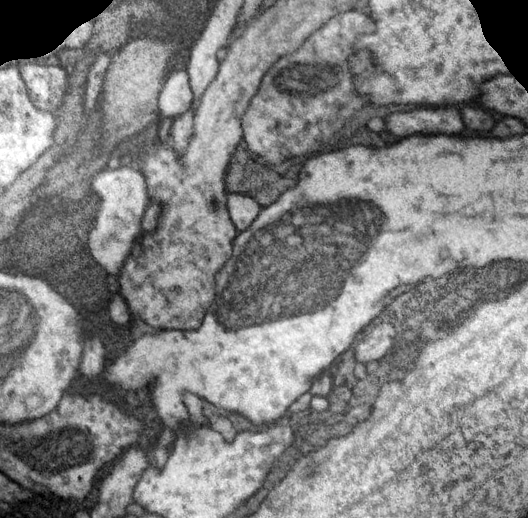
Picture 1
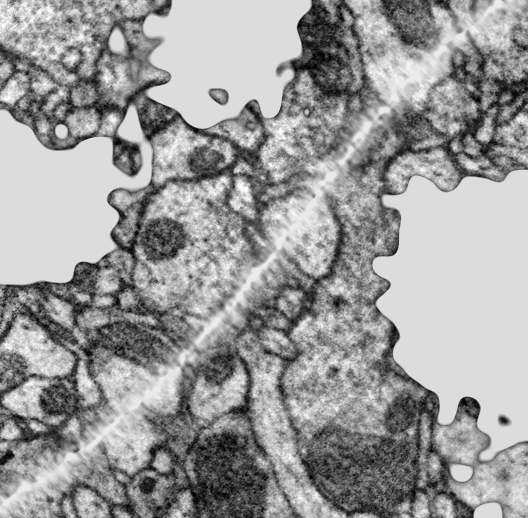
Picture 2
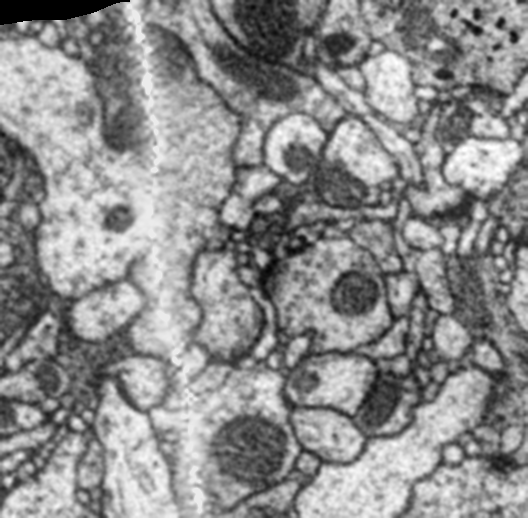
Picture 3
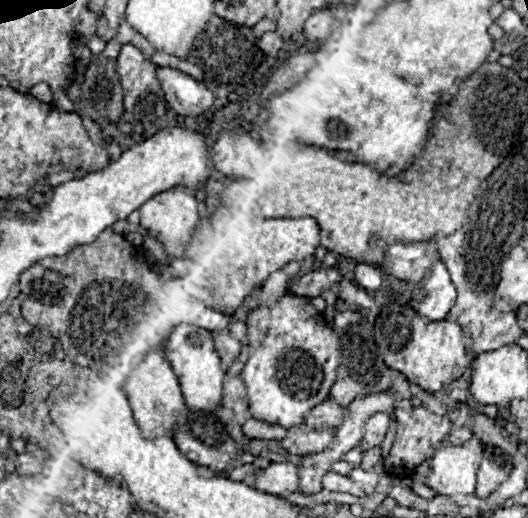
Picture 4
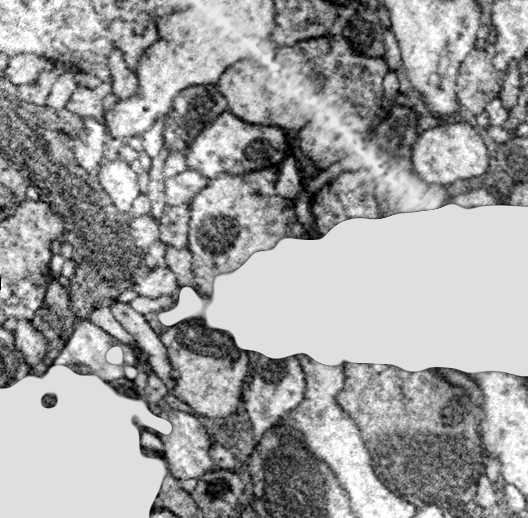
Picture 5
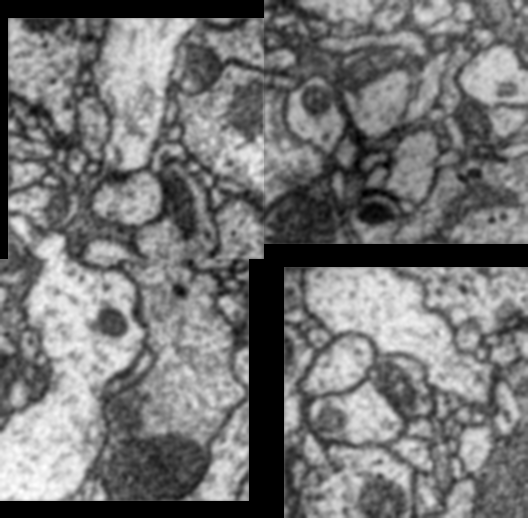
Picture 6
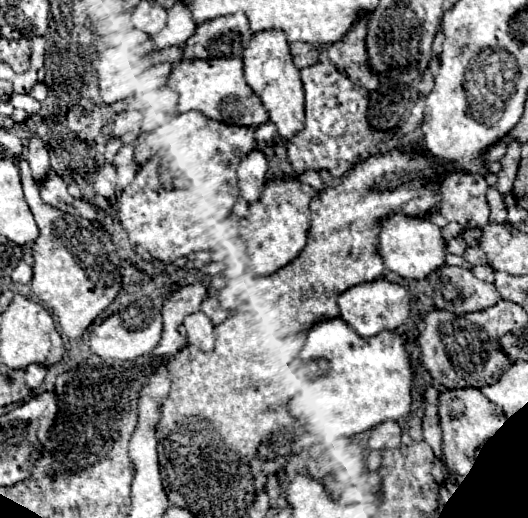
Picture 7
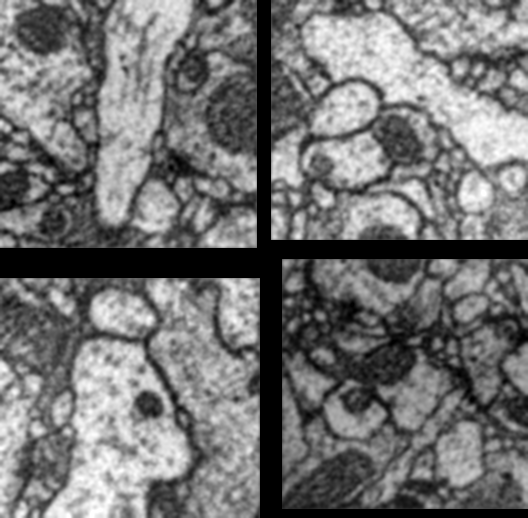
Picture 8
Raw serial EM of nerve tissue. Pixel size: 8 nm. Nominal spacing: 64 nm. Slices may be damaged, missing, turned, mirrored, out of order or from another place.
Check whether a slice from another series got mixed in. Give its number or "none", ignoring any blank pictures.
1

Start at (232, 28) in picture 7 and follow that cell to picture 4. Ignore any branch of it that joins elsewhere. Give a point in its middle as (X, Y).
(202, 436)

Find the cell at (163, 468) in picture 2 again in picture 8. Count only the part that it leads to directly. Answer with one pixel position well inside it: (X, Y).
(421, 471)

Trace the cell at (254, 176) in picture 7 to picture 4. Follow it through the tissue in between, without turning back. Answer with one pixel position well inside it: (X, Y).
(229, 348)

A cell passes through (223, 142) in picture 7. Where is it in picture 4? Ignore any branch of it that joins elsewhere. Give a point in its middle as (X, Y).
(294, 361)

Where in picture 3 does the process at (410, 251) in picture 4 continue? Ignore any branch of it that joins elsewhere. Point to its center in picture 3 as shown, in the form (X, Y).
(236, 212)

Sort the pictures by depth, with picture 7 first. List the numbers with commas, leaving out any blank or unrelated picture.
7, 2, 5, 6, 3, 8, 4

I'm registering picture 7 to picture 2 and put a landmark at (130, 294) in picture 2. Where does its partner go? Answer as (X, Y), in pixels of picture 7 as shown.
(112, 203)

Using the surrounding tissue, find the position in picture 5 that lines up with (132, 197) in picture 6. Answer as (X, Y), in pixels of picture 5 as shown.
(439, 152)

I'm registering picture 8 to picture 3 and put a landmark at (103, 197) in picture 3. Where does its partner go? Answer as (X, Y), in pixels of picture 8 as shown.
(133, 426)

